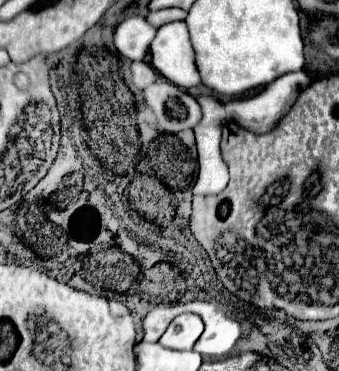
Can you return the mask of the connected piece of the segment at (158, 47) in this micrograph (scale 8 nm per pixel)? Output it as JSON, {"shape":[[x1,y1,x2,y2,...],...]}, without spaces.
{"shape":[[173,21,159,27,149,51,153,67,171,83,185,89,197,87,201,83,191,37,183,21]]}

